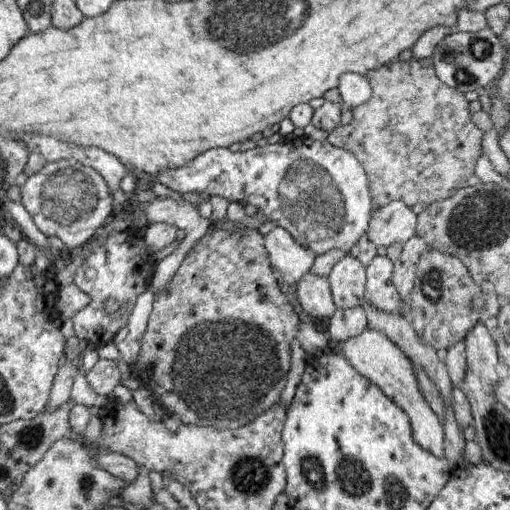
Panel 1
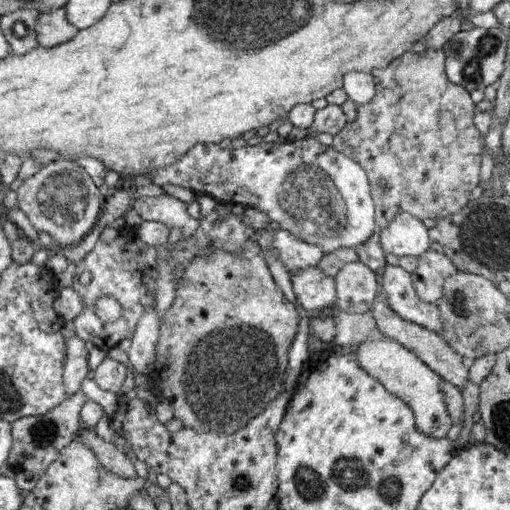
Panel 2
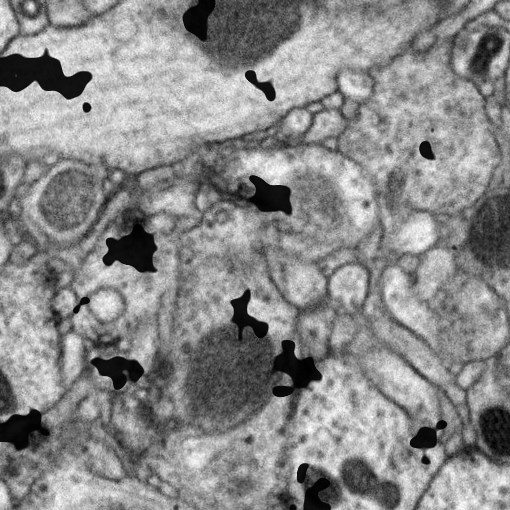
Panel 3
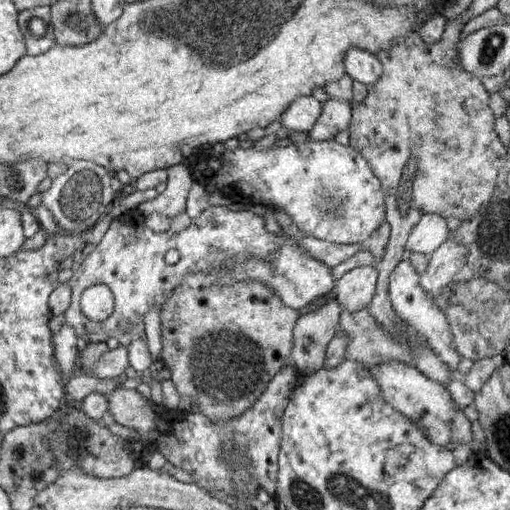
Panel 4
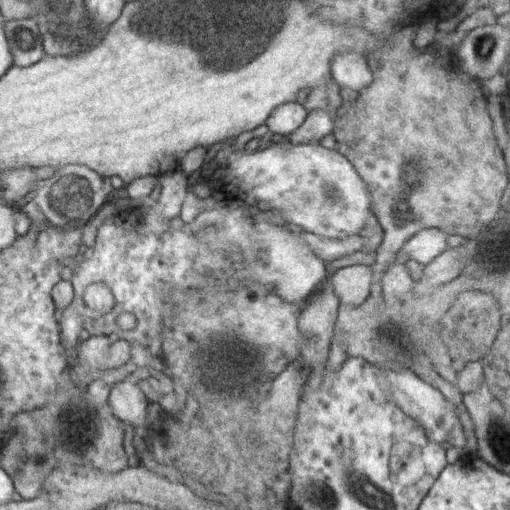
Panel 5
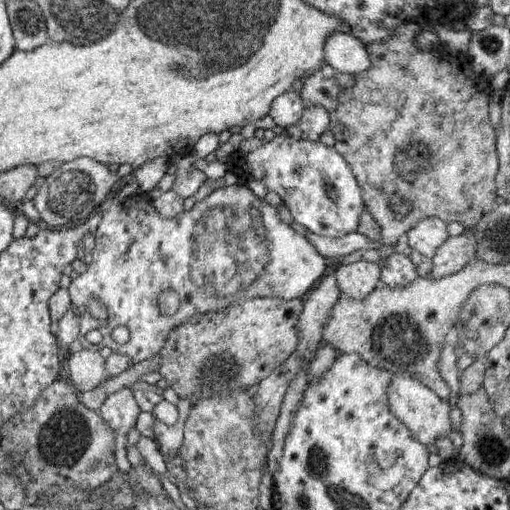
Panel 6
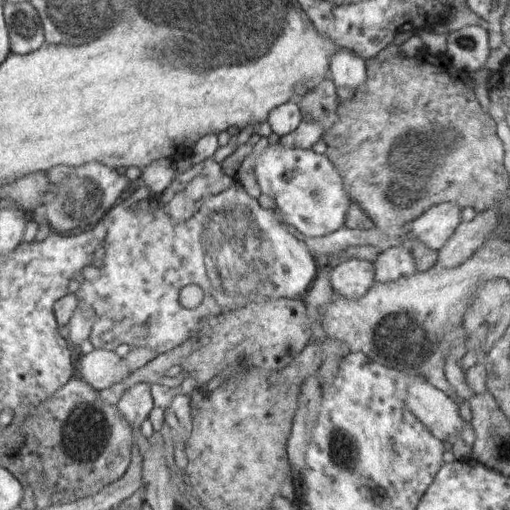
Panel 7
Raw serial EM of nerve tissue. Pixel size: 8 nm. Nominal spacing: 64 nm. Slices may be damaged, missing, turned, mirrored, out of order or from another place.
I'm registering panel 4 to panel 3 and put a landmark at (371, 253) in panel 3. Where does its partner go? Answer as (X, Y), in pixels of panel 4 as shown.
(380, 256)

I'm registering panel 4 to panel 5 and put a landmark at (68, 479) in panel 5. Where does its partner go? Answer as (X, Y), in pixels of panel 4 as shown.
(66, 493)

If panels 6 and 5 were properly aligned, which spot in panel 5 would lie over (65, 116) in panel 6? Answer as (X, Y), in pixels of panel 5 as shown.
(64, 125)

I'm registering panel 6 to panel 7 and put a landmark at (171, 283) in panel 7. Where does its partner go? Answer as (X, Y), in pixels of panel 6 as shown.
(151, 286)

